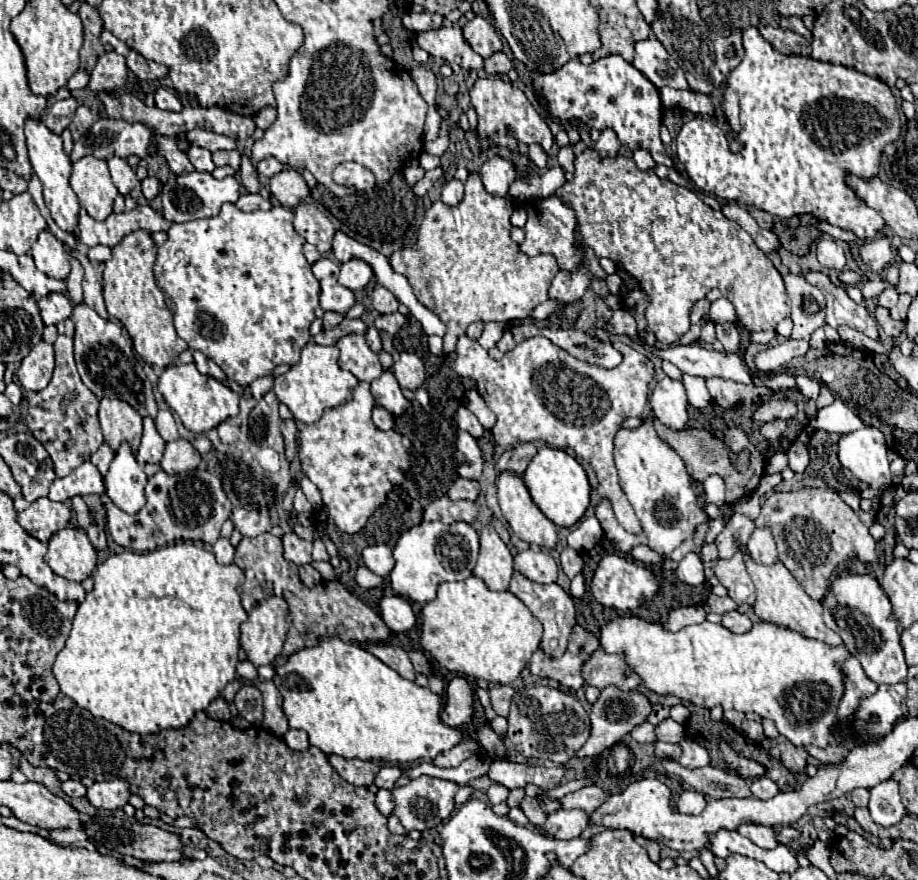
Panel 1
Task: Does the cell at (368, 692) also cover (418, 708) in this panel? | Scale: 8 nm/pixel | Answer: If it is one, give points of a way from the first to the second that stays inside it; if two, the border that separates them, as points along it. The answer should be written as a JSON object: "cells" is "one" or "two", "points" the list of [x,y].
{"cells":"one","points":[[393,703]]}

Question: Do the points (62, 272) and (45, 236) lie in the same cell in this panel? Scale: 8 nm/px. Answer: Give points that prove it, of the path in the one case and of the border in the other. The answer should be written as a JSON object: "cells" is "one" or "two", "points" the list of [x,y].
{"cells":"one","points":[[50,257]]}

